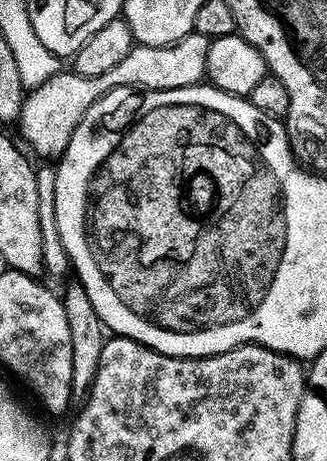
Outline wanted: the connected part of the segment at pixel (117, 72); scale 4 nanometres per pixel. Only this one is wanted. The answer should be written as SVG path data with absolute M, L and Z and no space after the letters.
M193 30L189 36L174 42L170 46L136 44L130 50L130 54L126 54L126 58L122 58L122 62L118 62L118 66L106 70L106 74L98 74L98 78L79 76L74 70L57 72L46 82L39 84L37 88L31 89L24 97L18 119L18 127L20 126L20 132L24 135L25 141L23 140L23 143L25 145L28 143L40 156L59 158L64 155L66 146L70 142L78 122L82 122L86 110L90 110L90 106L94 106L94 102L98 102L98 98L102 98L110 90L129 87L133 90L161 92L167 88L189 88L192 84L201 83L206 76L206 54L208 53L209 43L210 40L207 37Z

